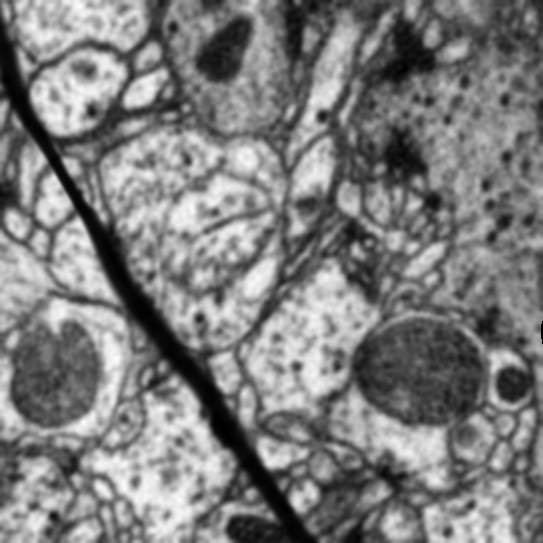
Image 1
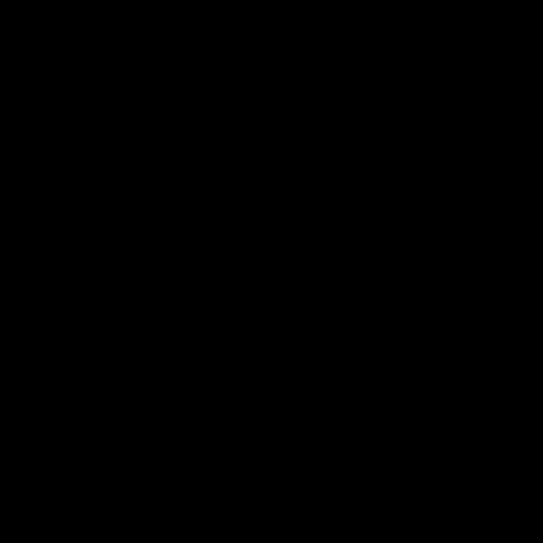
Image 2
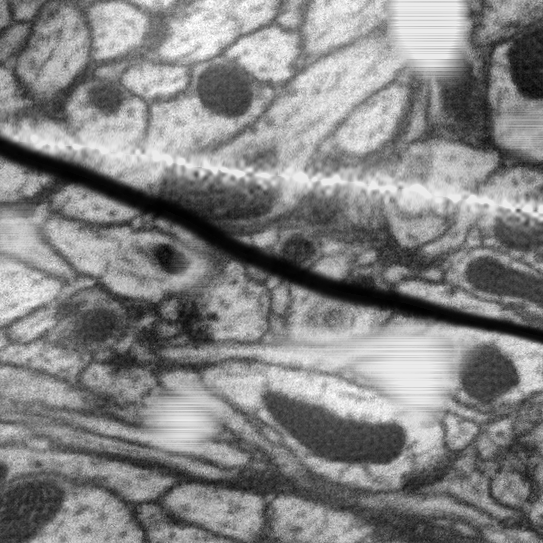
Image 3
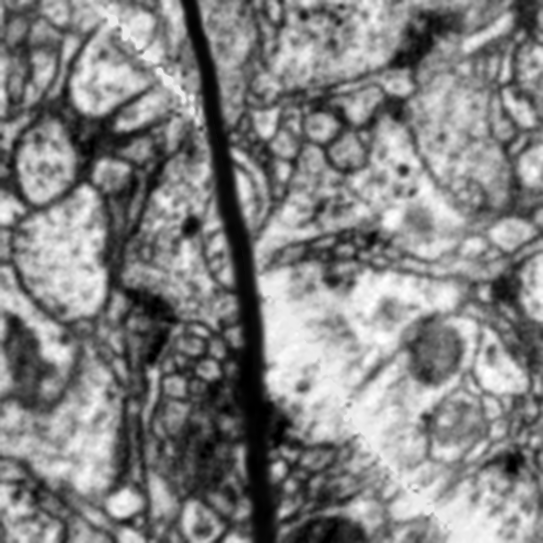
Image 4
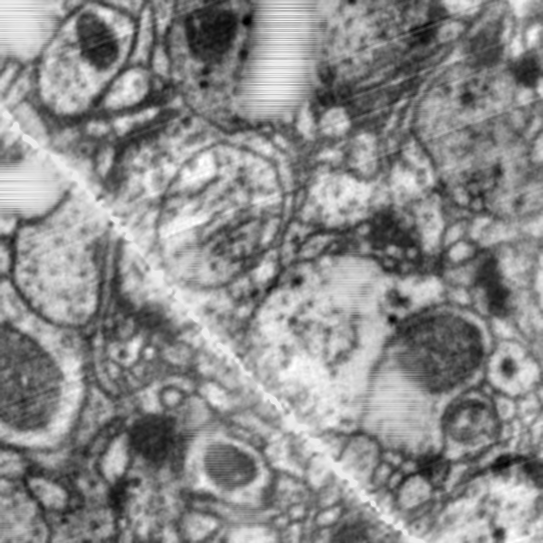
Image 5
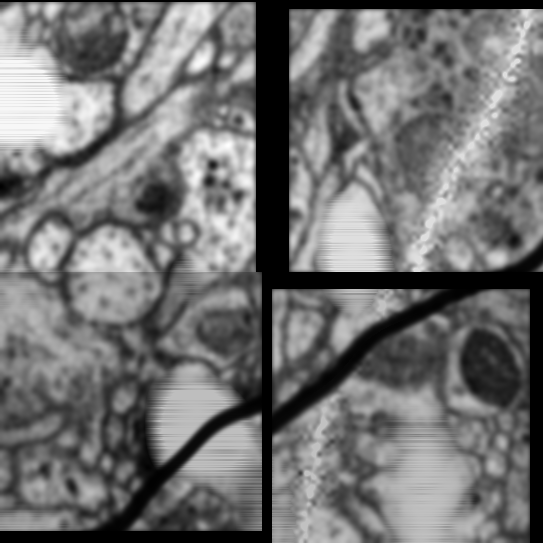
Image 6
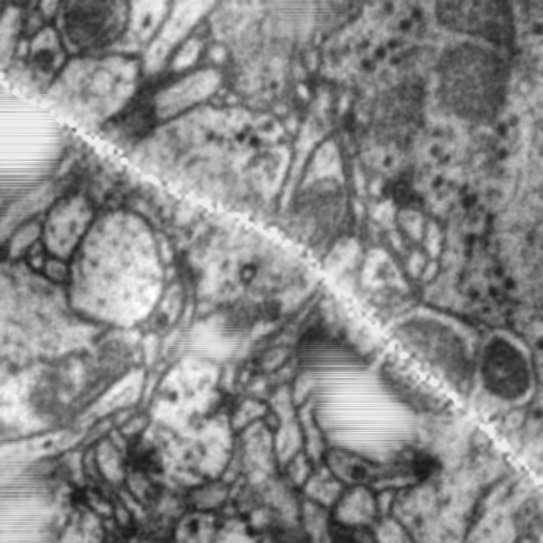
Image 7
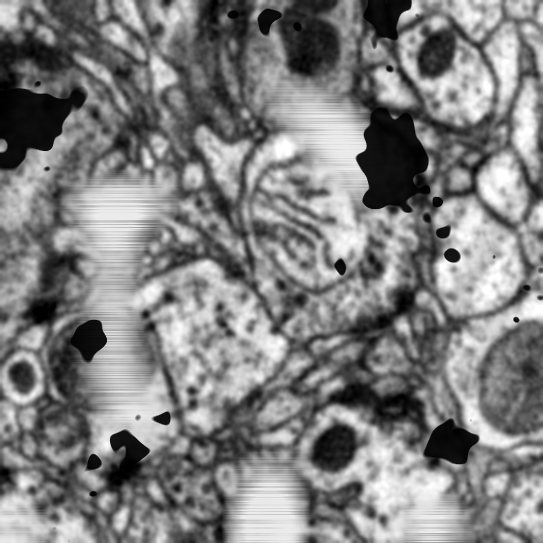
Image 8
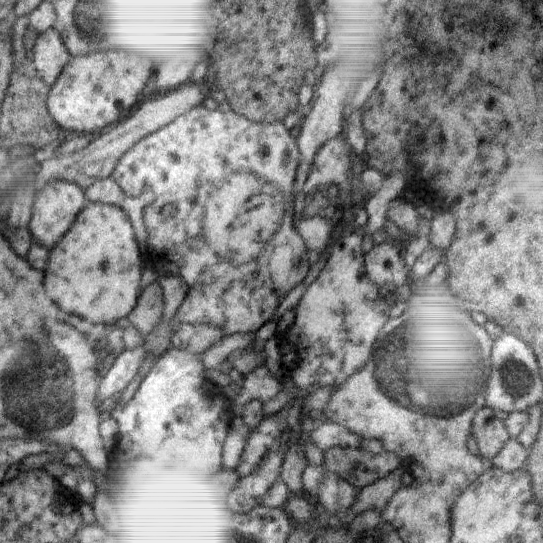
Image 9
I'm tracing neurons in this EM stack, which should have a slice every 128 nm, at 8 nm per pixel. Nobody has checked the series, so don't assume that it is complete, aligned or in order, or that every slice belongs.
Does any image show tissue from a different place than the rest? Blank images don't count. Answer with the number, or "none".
3

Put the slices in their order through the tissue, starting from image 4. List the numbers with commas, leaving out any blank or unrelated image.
4, 5, 8, 1, 9, 7, 6

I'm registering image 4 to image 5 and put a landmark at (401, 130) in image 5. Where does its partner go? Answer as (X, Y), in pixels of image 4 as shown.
(391, 133)

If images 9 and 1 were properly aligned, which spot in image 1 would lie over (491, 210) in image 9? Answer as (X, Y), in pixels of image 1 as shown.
(475, 219)

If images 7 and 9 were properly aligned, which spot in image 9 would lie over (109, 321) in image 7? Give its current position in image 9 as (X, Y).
(103, 316)

